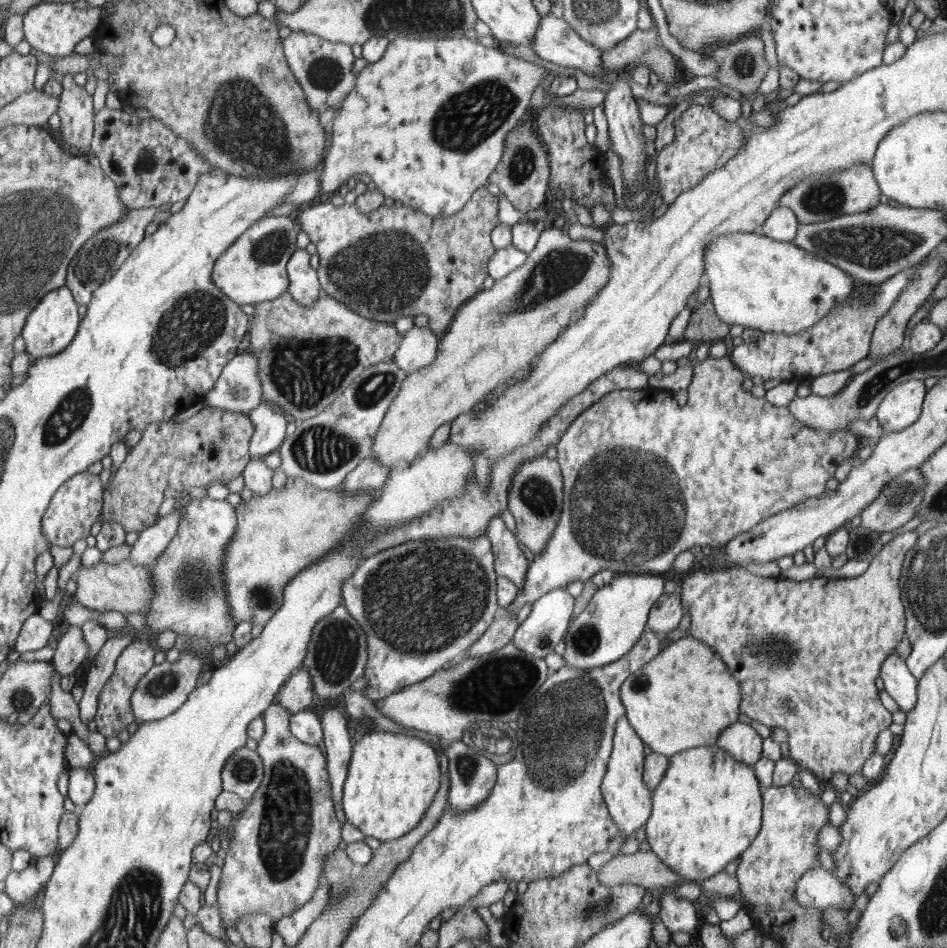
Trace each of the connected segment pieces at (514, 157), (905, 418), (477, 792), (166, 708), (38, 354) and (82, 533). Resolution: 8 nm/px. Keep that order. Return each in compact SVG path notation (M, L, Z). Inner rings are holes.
M526 118L524 124L516 125L507 136L506 152L491 175L489 182L496 184L504 196L513 204L514 208L527 214L528 210L534 210L544 202L548 178L551 178L550 158L546 158L546 150L542 142L536 142L538 136L532 130L530 118Z
M922 379L902 382L890 390L875 414L884 433L902 430L916 422L922 412L926 391Z
M462 740L459 742L454 742L446 751L442 751L443 754L447 755L448 764L449 764L449 780L450 780L450 789L448 793L448 802L449 806L453 810L458 811L468 811L474 810L480 804L484 803L484 800L491 795L495 789L496 783L496 764L492 762L488 757L483 755L483 752L476 750L474 747L466 745Z
M185 652L180 654L176 662L164 661L155 665L140 679L139 686L136 686L135 694L131 700L131 708L134 716L142 721L161 720L171 716L187 702L191 696L192 688L196 688L196 680L202 672L202 666L206 664L202 654L196 652Z
M63 286L48 292L47 296L40 300L39 307L28 316L21 337L24 339L27 351L32 358L40 359L44 356L59 355L75 339L79 332L78 324L80 324L80 316L78 316L75 298L71 290Z
M87 470L68 479L51 500L46 515L43 516L43 533L47 537L49 546L58 545L72 548L76 540L86 538L90 526L98 520L102 509L102 481L98 475Z

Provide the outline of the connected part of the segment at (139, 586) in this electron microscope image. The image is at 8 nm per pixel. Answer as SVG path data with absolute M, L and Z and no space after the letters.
M100 561L90 567L81 564L71 576L78 586L75 601L90 610L100 612L146 612L152 606L152 598L156 596L156 586L152 584L153 568L153 565L139 566L129 561L117 561L114 564Z

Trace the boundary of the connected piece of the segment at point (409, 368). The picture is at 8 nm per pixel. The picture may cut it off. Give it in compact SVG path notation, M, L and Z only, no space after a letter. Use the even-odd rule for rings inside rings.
M412 327L403 333L403 342L395 352L394 362L408 375L435 363L438 338L430 327Z

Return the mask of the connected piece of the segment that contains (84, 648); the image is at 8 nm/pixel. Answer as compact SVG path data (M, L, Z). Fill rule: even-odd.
M68 625L68 630L62 634L62 638L56 644L51 662L63 677L75 674L80 665L90 659L93 658L88 656L88 644L84 642L81 625Z

